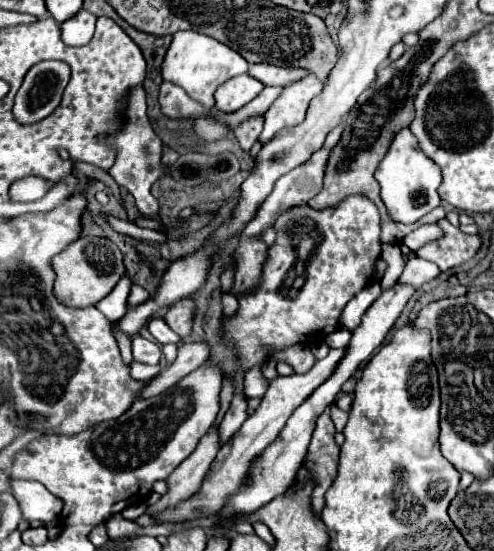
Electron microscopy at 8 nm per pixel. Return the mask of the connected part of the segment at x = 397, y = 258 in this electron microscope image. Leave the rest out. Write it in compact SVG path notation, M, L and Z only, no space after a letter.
M382 243L381 257L387 264L386 272L380 280L382 290L385 291L396 284L404 270L405 261L399 245L391 243Z

